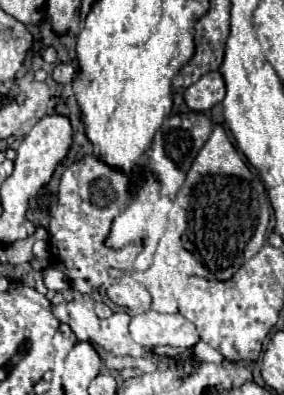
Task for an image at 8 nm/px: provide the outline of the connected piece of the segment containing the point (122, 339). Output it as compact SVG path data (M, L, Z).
M74 299L68 303L70 313L70 329L78 339L92 339L96 345L100 345L104 351L112 355L130 355L130 357L142 357L148 359L144 349L132 341L128 333L128 323L110 323L110 319L98 319L90 303L84 299Z

